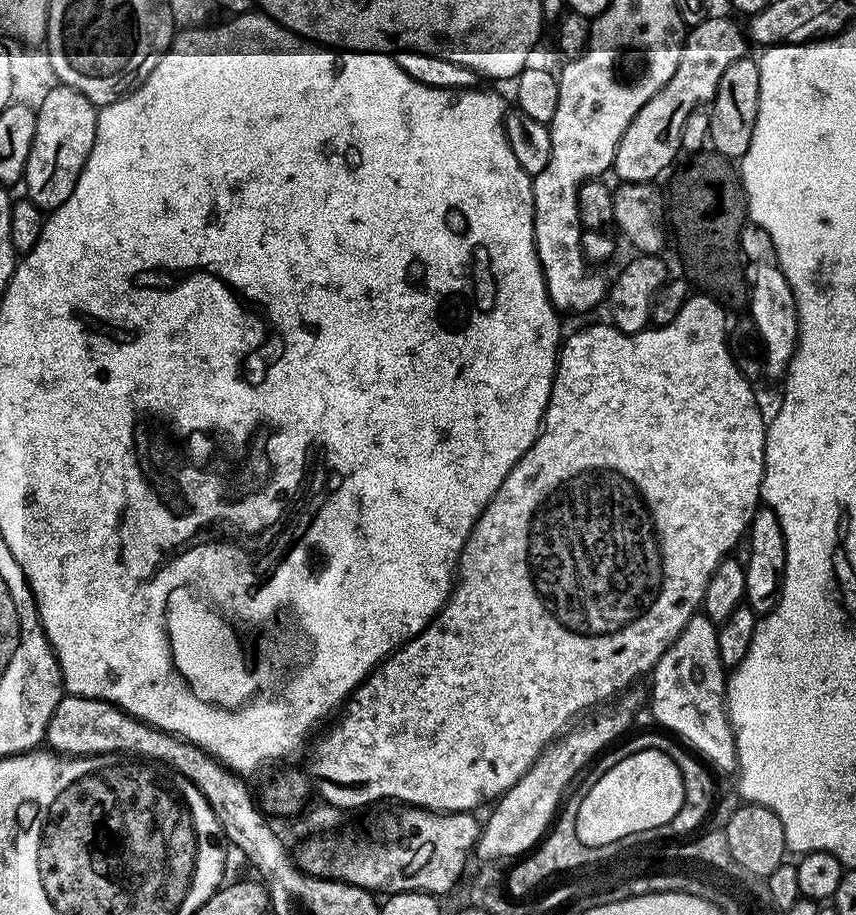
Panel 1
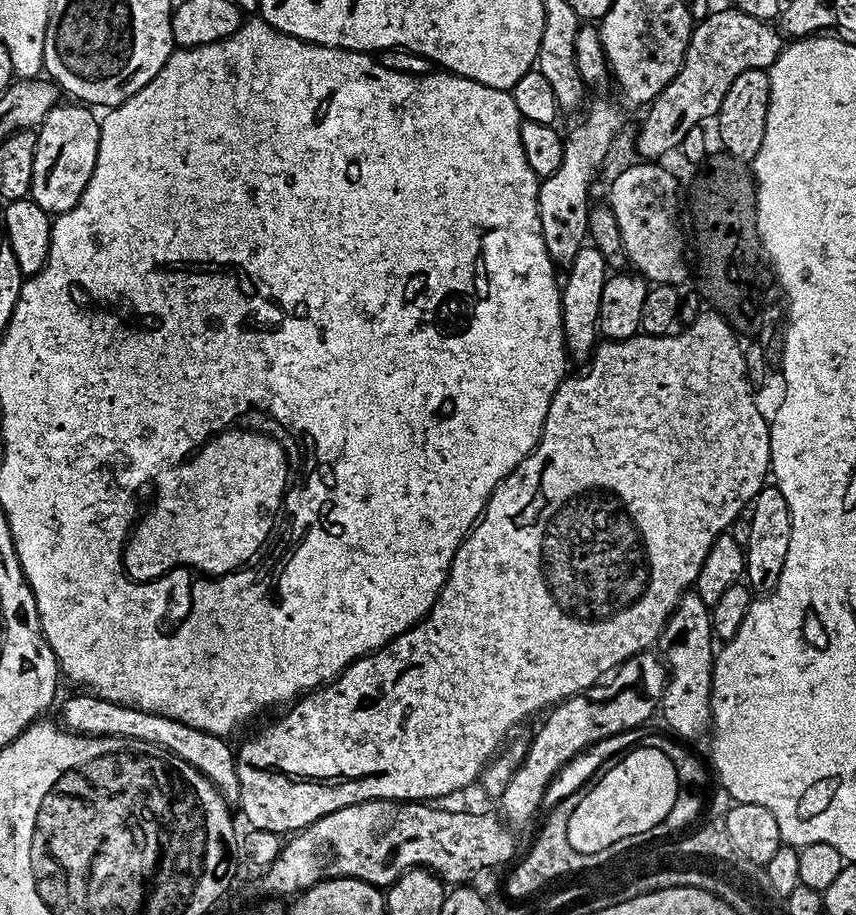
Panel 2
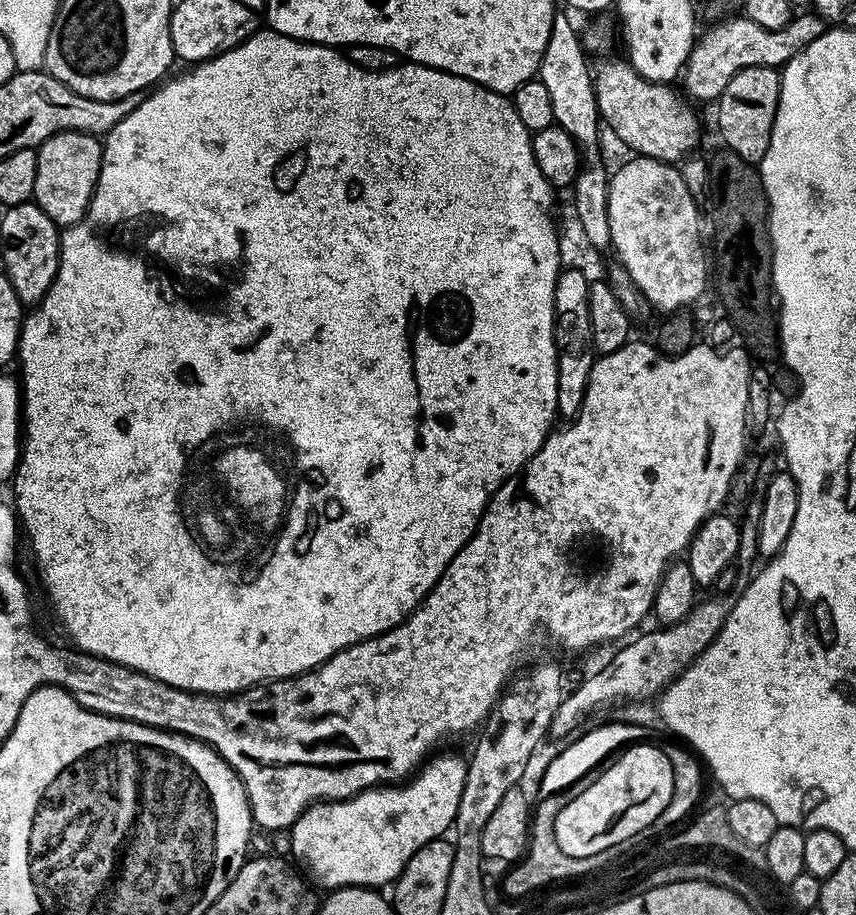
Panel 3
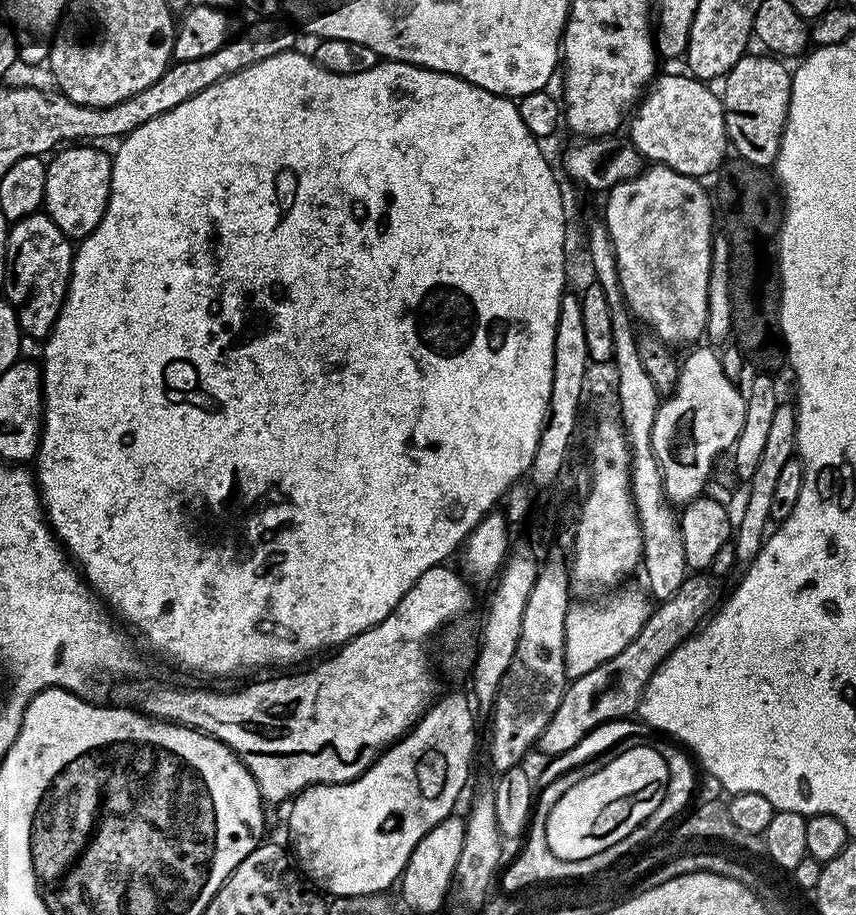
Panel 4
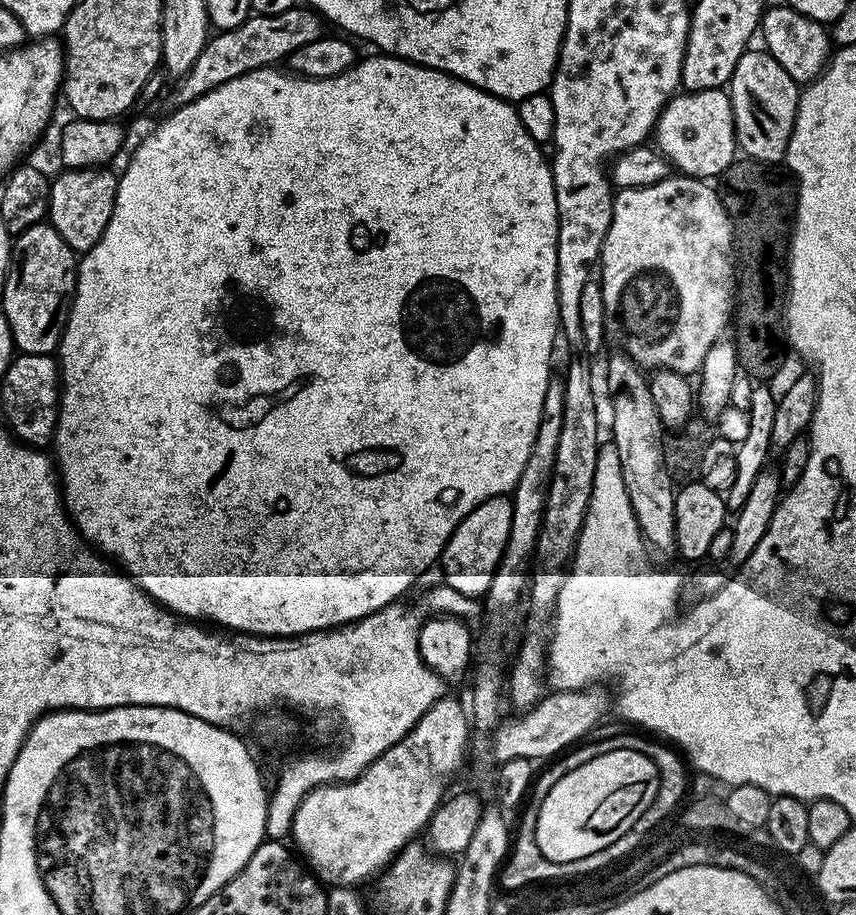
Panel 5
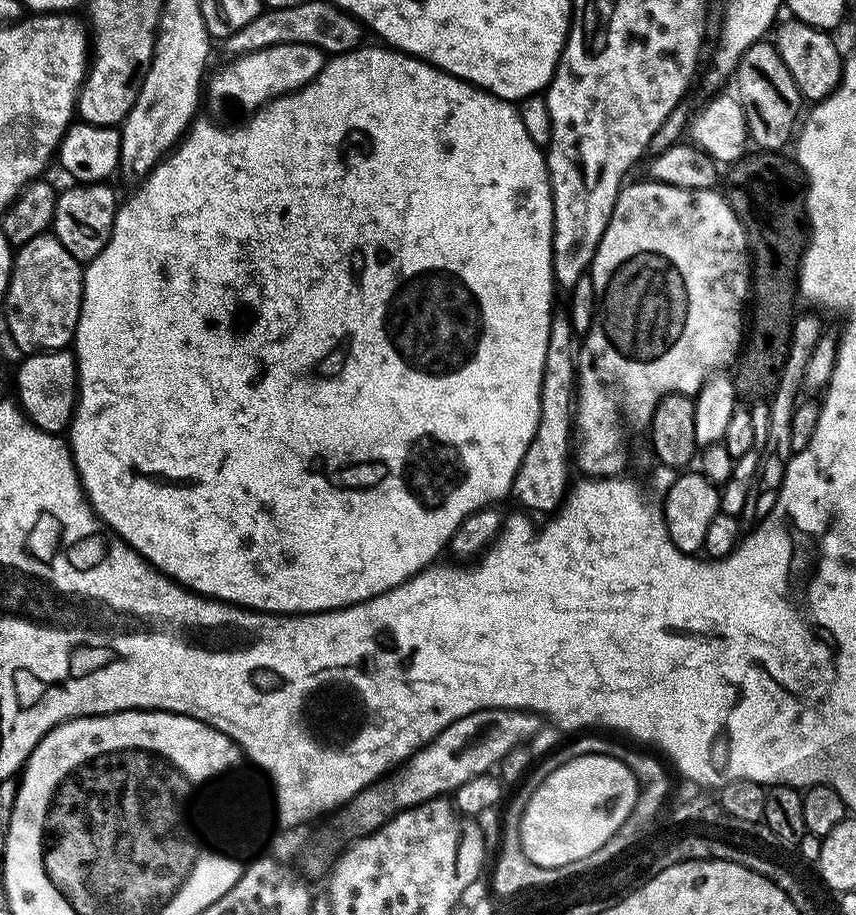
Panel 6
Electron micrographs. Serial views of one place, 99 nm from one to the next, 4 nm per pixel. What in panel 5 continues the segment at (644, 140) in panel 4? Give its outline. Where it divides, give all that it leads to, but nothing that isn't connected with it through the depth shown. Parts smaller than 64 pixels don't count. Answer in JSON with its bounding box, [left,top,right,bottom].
[654,88,738,178]

